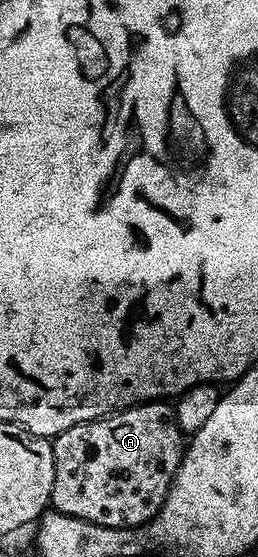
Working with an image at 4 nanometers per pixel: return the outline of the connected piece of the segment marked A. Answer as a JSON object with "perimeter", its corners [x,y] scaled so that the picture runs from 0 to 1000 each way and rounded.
{"perimeter":[[[550,727],[481,741],[442,741],[388,756],[326,763],[271,763],[194,786],[198,865],[182,883],[178,912],[256,930],[357,944],[484,950],[562,932],[640,867],[647,847],[678,829],[686,788],[663,777],[647,743],[620,729]]]}

